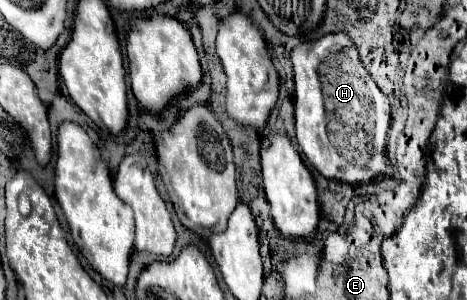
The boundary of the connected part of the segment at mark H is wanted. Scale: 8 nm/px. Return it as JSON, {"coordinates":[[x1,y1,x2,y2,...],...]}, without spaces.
{"coordinates":[[335,32,293,48,295,128,297,142,307,160,325,178,363,184,383,174,393,174,385,152,391,108,387,96,361,64,355,44,349,40,347,34]]}

